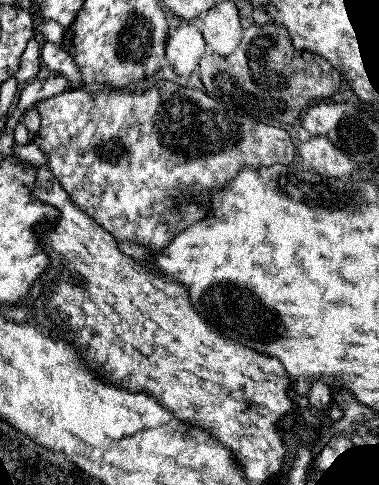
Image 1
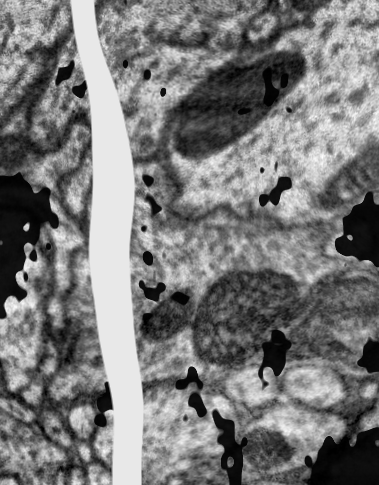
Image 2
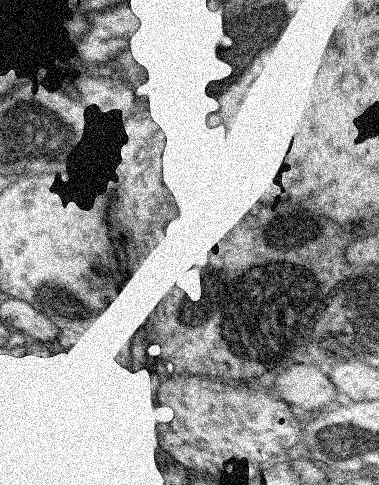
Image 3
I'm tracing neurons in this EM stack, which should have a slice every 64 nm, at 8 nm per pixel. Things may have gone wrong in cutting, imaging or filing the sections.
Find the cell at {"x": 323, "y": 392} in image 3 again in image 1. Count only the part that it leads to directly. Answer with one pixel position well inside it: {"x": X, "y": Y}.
{"x": 182, "y": 51}

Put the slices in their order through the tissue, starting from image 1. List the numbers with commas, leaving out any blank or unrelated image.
1, 2, 3

